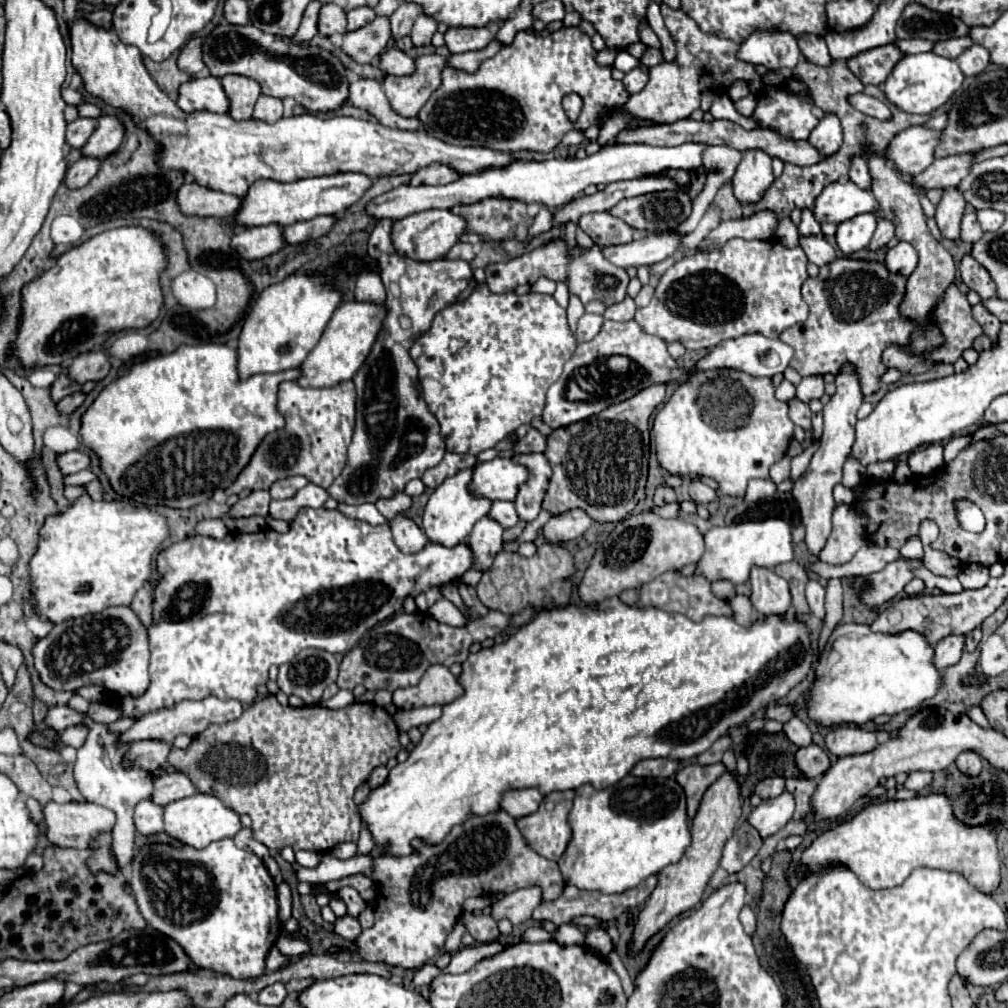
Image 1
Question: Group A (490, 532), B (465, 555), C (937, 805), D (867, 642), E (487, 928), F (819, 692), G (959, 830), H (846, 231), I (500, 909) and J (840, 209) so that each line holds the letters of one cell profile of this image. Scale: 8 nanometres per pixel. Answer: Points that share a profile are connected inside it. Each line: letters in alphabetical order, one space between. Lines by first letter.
A
B
C G
D F
E
H
I
J

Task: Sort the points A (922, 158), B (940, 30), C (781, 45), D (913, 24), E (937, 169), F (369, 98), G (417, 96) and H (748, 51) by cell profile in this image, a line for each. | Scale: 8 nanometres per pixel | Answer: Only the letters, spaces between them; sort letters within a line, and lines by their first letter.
A
B D
C H
E
F
G

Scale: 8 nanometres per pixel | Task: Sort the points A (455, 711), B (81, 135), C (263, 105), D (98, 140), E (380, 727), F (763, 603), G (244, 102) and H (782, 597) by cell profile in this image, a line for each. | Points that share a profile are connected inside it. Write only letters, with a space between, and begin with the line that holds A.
A
B
C
D
E
F H
G

